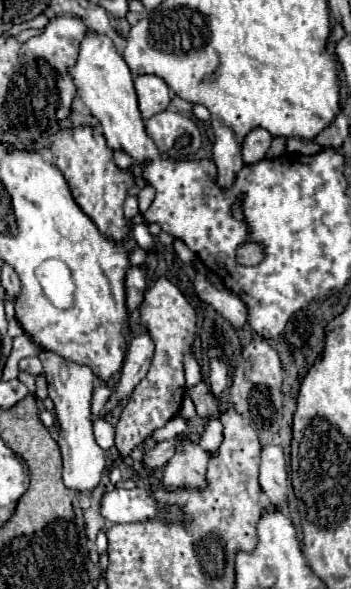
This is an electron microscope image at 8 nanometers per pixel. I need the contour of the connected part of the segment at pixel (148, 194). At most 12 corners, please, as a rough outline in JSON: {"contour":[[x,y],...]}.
{"contour":[[149,184],[137,196],[140,213],[154,200],[155,189]]}

